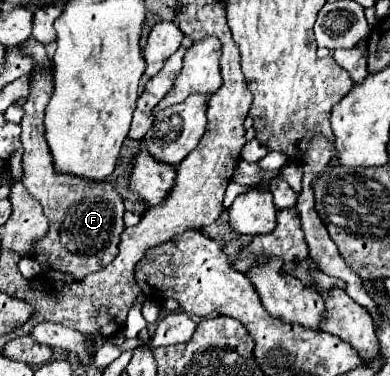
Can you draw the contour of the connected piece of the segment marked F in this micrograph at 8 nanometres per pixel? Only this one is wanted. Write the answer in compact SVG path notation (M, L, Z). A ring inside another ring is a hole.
M27 39L21 45L21 53L29 55L35 61L33 71L29 73L29 97L23 105L23 119L21 119L21 143L23 143L23 185L27 191L41 203L45 215L49 217L49 233L47 237L37 243L31 251L41 265L51 267L53 271L69 273L73 281L85 279L89 273L101 271L117 257L119 235L125 229L123 225L123 199L107 181L85 179L77 175L63 175L57 173L53 167L53 157L49 145L45 141L45 127L43 127L43 111L53 95L53 75L49 69L43 69L49 63L47 51L35 39Z

